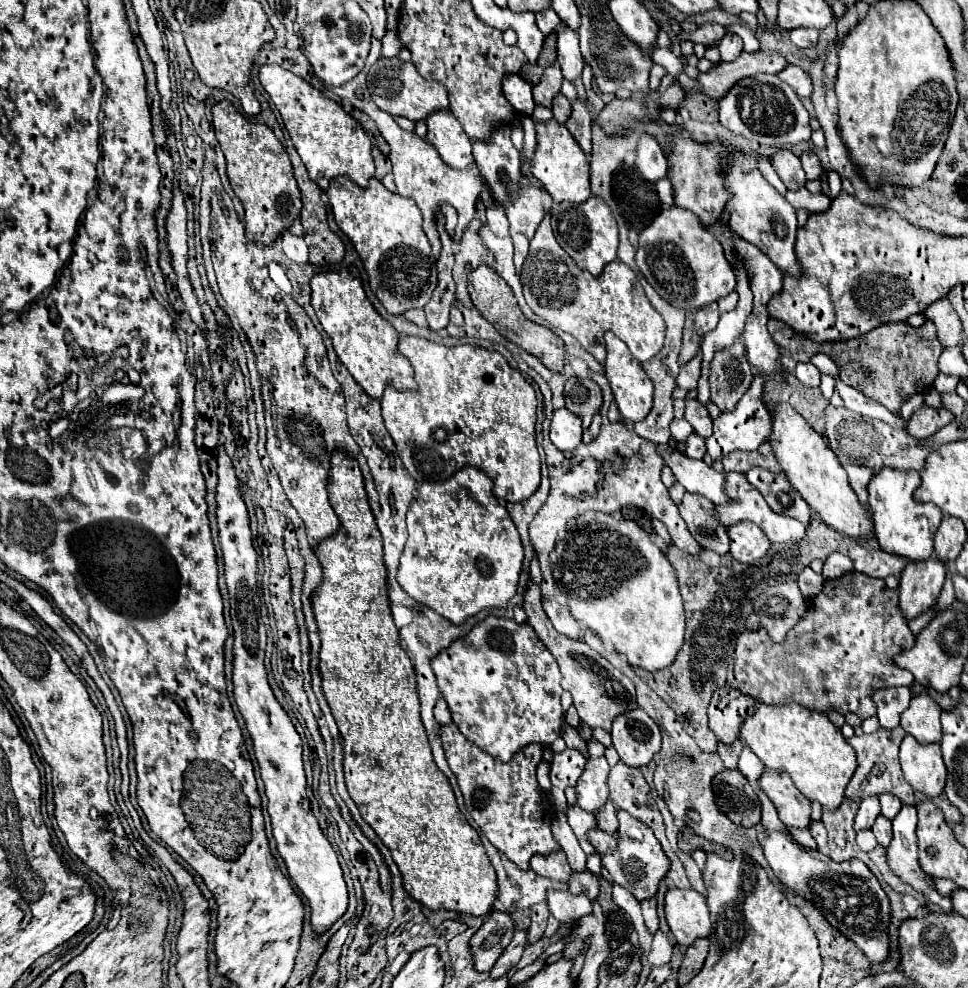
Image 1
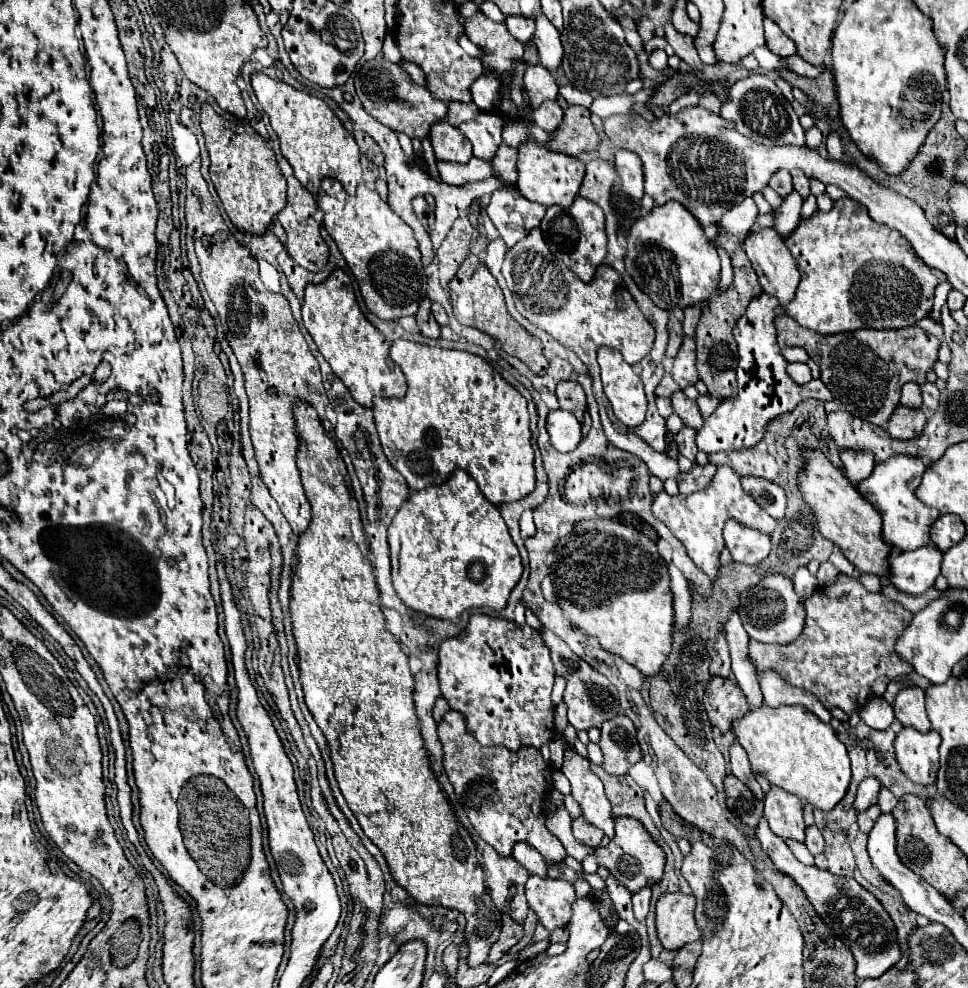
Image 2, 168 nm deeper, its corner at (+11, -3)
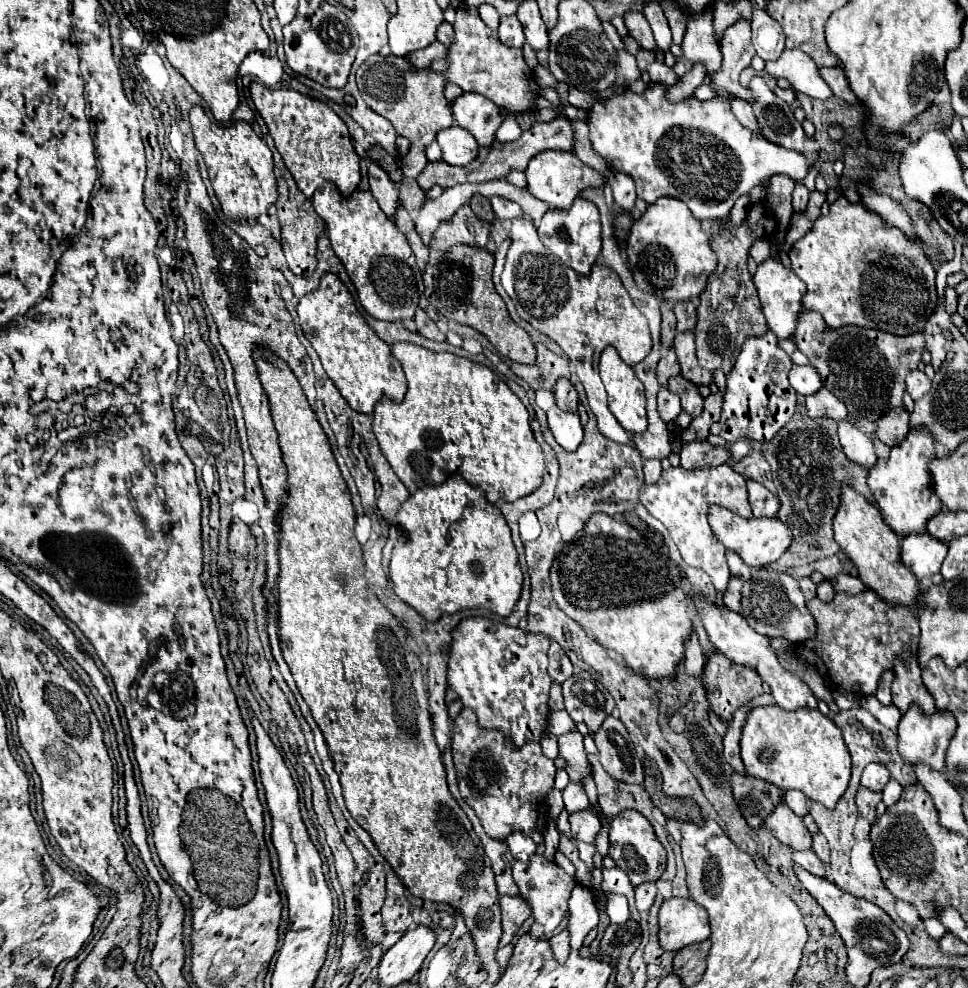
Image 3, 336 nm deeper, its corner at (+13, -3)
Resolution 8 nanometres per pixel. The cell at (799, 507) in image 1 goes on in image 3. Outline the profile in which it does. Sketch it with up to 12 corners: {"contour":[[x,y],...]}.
{"contour":[[746,480],[756,518],[774,518],[778,498],[762,484]]}

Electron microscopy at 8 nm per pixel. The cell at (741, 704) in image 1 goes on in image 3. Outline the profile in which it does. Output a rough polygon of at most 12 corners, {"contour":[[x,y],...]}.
{"contour":[[720,652],[706,662],[712,710],[726,722],[768,690],[754,670]]}

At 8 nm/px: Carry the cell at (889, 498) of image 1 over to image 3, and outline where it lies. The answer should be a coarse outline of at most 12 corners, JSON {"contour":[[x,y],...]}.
{"contour":[[928,430],[868,470],[884,522],[926,534],[942,504],[930,488]]}

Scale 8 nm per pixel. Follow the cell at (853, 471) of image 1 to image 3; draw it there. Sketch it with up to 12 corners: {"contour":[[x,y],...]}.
{"contour":[[838,422],[844,454],[866,470],[876,464],[870,434]]}

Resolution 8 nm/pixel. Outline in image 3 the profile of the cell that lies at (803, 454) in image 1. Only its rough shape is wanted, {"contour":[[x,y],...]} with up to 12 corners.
{"contour":[[842,486],[834,540],[890,604],[918,582],[880,510]]}

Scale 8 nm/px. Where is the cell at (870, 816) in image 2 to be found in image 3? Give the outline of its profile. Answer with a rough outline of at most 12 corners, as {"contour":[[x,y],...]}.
{"contour":[[858,788],[860,816],[870,818],[880,802],[880,792]]}

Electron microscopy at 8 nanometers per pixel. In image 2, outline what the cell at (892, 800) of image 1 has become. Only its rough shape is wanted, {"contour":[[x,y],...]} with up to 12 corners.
{"contour":[[880,790],[878,804],[882,812],[892,812],[896,806],[896,796],[886,790]]}

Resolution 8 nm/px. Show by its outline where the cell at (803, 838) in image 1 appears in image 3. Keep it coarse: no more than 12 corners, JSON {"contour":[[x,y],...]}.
{"contour":[[794,850],[792,860],[810,874],[824,876],[812,850]]}

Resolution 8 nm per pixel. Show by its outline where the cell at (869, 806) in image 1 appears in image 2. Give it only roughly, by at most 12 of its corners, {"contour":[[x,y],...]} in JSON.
{"contour":[[864,778],[858,786],[854,808],[858,812],[878,802],[882,784]]}

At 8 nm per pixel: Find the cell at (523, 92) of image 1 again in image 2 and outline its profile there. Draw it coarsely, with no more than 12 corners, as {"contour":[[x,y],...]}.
{"contour":[[482,76],[470,86],[478,108],[498,108],[496,76]]}

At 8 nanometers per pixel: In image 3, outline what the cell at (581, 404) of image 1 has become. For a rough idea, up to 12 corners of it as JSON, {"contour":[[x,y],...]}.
{"contour":[[570,380],[554,386],[560,410],[578,412],[578,392]]}

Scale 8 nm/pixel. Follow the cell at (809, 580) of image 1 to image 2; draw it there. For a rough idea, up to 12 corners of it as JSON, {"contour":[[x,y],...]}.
{"contour":[[798,568],[794,588],[800,598],[818,590],[818,580],[808,568]]}

